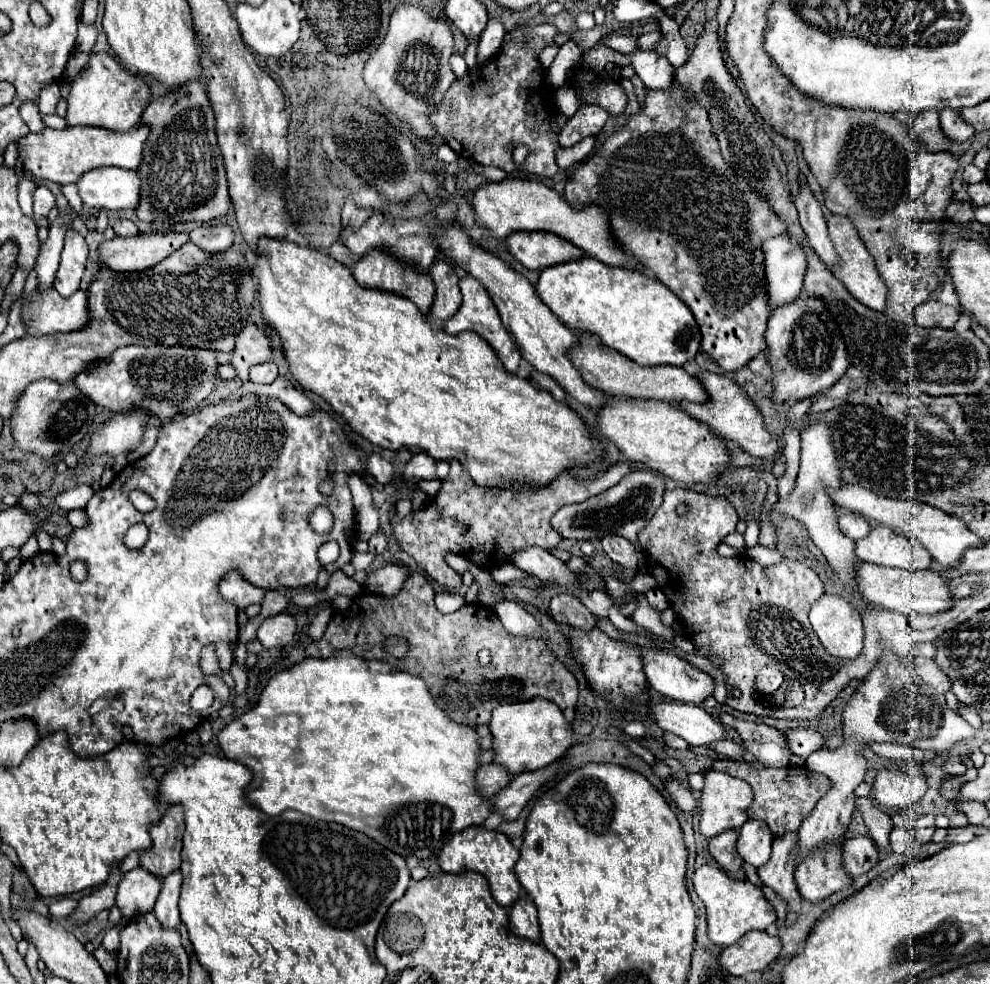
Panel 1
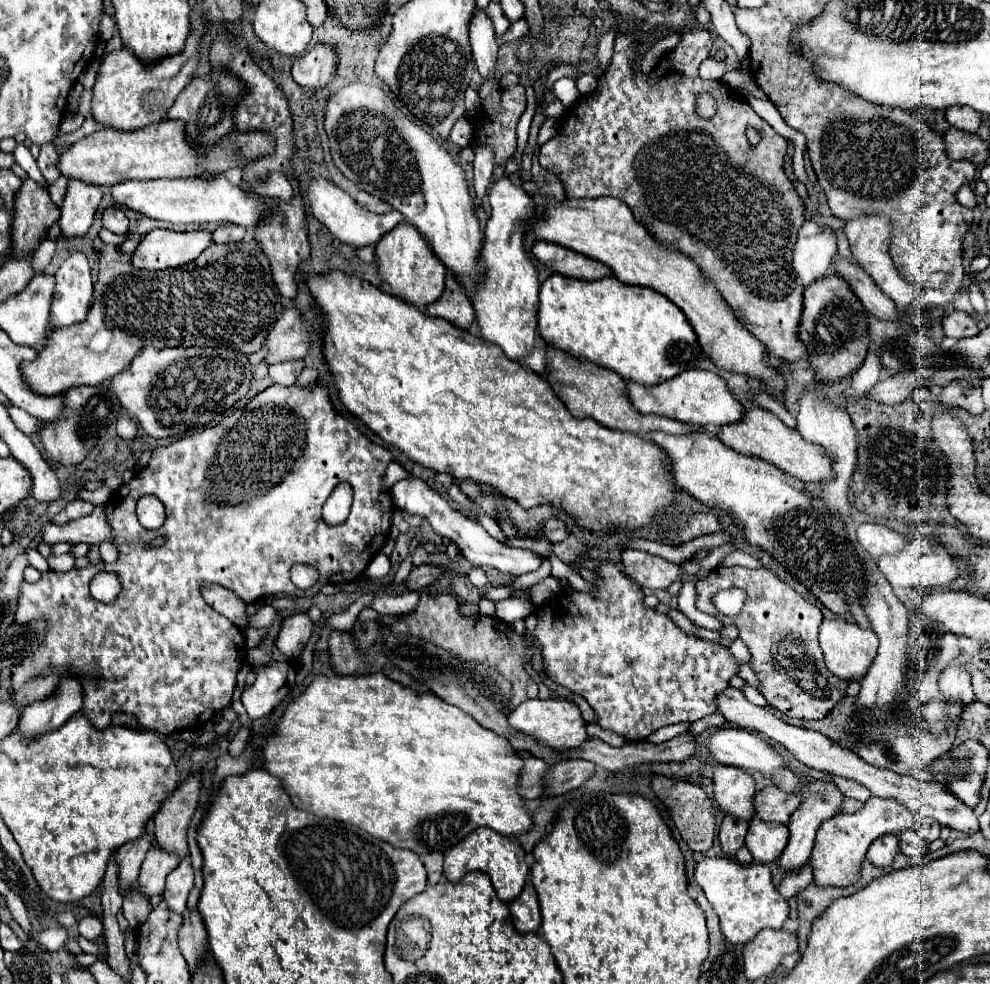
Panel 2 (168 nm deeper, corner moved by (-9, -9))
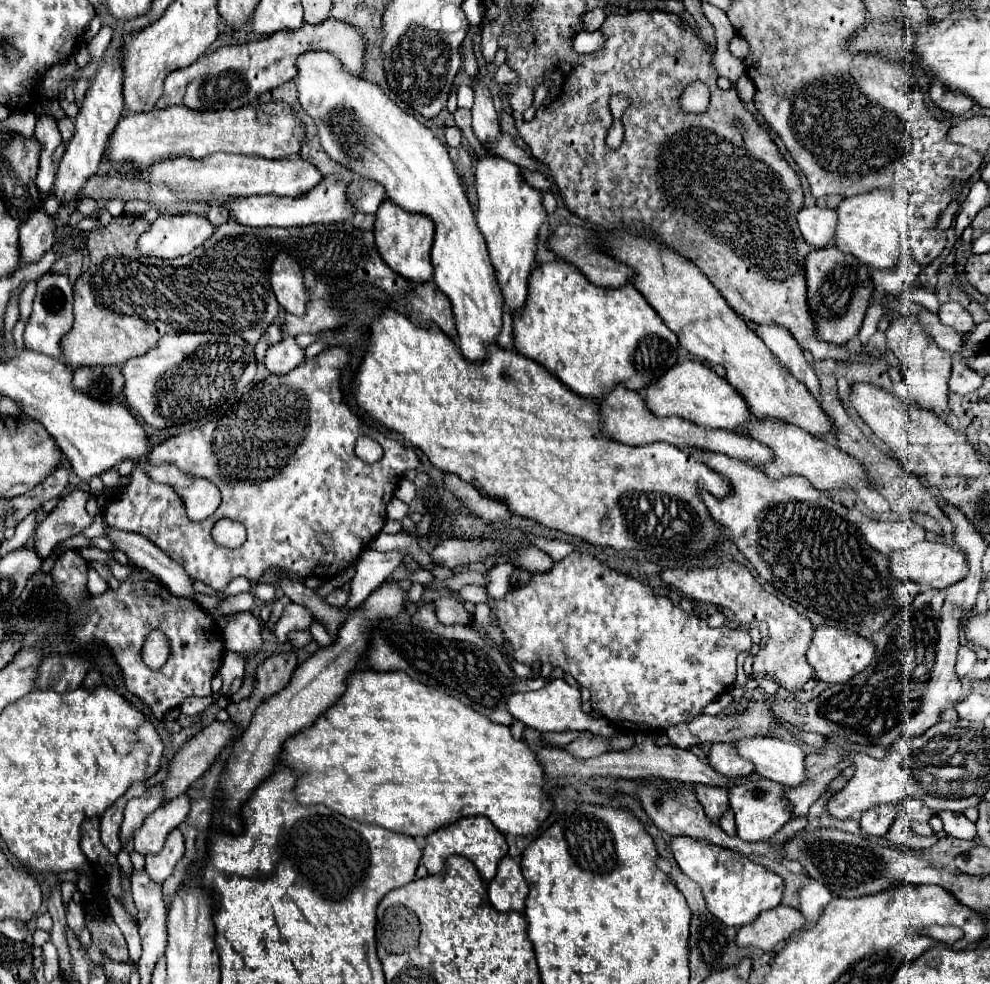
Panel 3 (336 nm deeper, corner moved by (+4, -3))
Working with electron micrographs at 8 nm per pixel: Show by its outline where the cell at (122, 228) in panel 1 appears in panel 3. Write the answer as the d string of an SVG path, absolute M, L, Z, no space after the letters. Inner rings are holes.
M82 196L80 200L78 200L78 206L76 206L84 216L96 216L98 214L98 206L96 206L96 200L92 200L92 198L86 198L86 196Z

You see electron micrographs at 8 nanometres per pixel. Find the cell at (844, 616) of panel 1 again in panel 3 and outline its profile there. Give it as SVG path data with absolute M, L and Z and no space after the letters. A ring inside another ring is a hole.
M828 624L816 626L812 634L812 642L808 646L808 664L814 668L816 678L828 684L844 684L858 672L862 672L874 658L874 644L868 638L858 636L850 630L840 630Z

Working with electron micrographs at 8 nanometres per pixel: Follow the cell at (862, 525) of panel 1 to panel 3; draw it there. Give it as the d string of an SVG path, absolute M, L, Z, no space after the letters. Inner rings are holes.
M870 520L866 524L860 524L860 534L866 538L866 542L882 552L898 552L914 546L916 542L924 540L924 528L916 522L878 522Z

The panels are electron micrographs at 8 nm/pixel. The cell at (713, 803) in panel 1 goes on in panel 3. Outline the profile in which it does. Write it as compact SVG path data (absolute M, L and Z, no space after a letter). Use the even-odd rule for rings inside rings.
M718 742L718 744L712 744L712 750L708 754L708 764L722 776L726 778L744 778L748 774L754 772L754 766L740 758L734 748L730 744L724 744L724 742Z

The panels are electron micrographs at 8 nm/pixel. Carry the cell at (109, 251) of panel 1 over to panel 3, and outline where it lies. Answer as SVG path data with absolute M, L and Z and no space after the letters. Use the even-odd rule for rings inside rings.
M162 214L138 238L138 252L150 258L178 258L190 254L212 234L214 226L204 216Z

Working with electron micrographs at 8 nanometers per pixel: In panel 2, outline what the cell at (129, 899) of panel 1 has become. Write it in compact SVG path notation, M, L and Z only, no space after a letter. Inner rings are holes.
M157 844L151 846L145 860L143 860L139 880L137 880L137 888L143 894L147 894L149 898L155 896L155 894L161 894L163 884L165 884L165 876L171 870L175 870L177 864L179 864L179 860L173 852L167 852Z

